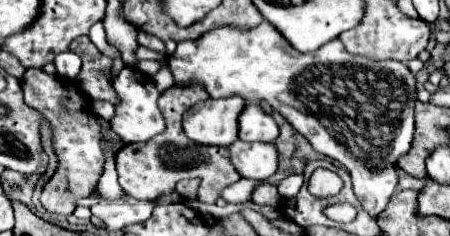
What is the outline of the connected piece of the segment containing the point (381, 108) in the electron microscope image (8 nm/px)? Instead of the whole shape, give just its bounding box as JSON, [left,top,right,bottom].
[168,21,418,217]

